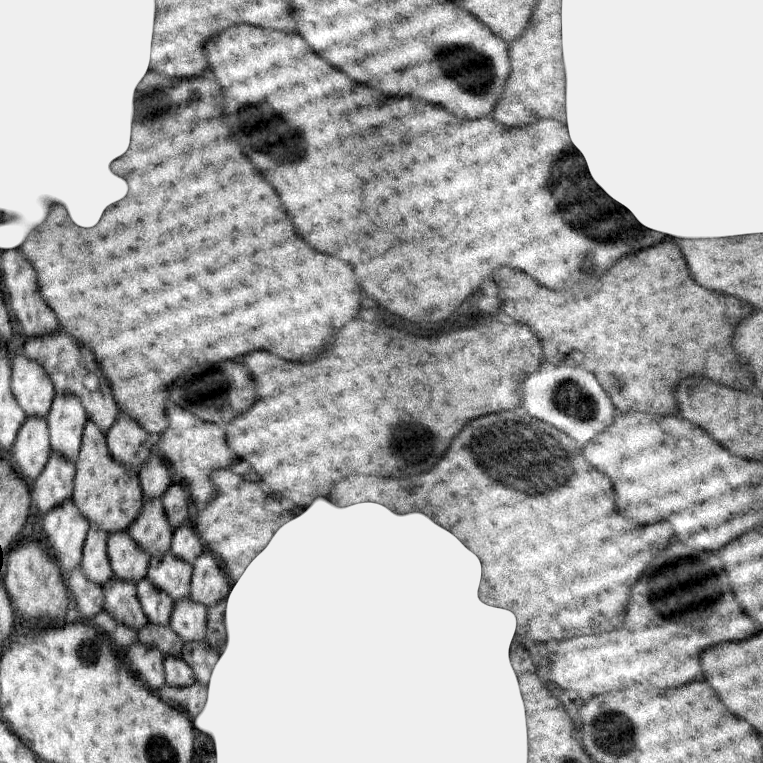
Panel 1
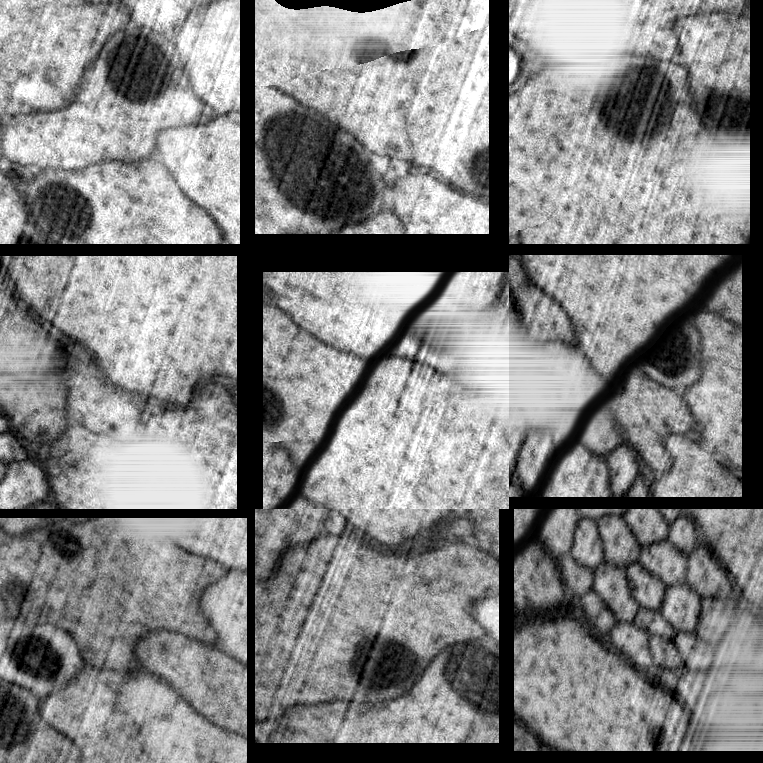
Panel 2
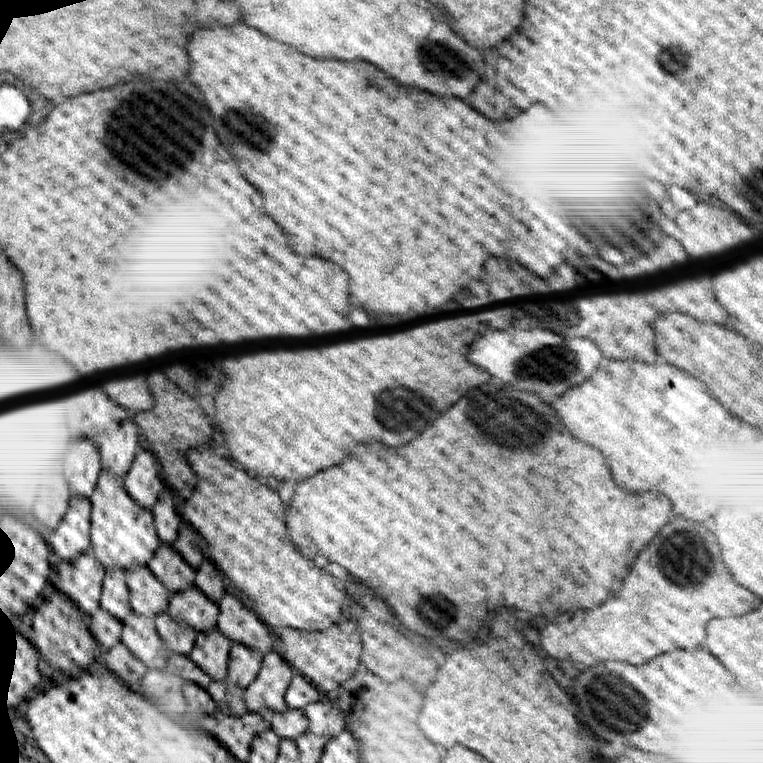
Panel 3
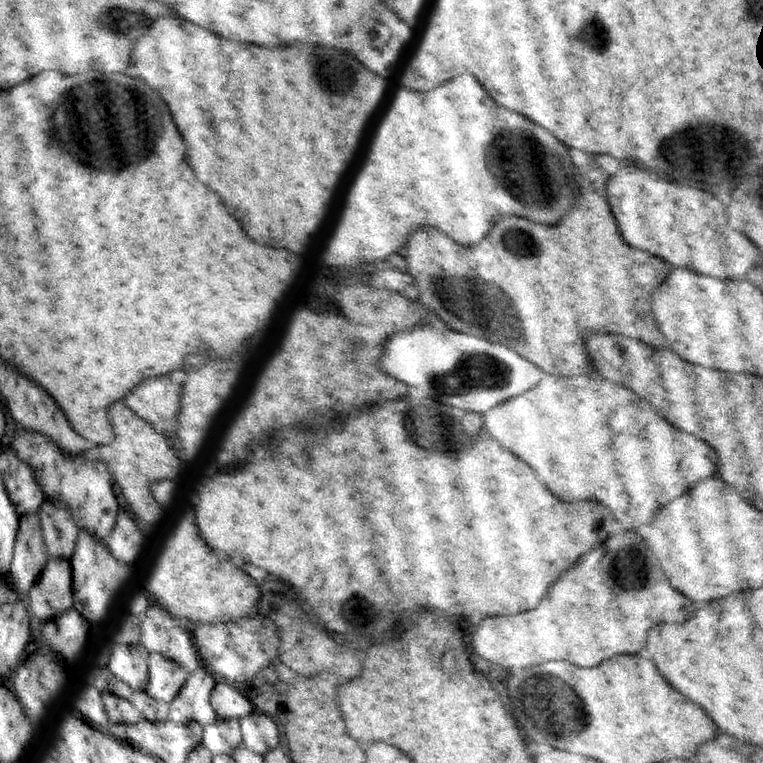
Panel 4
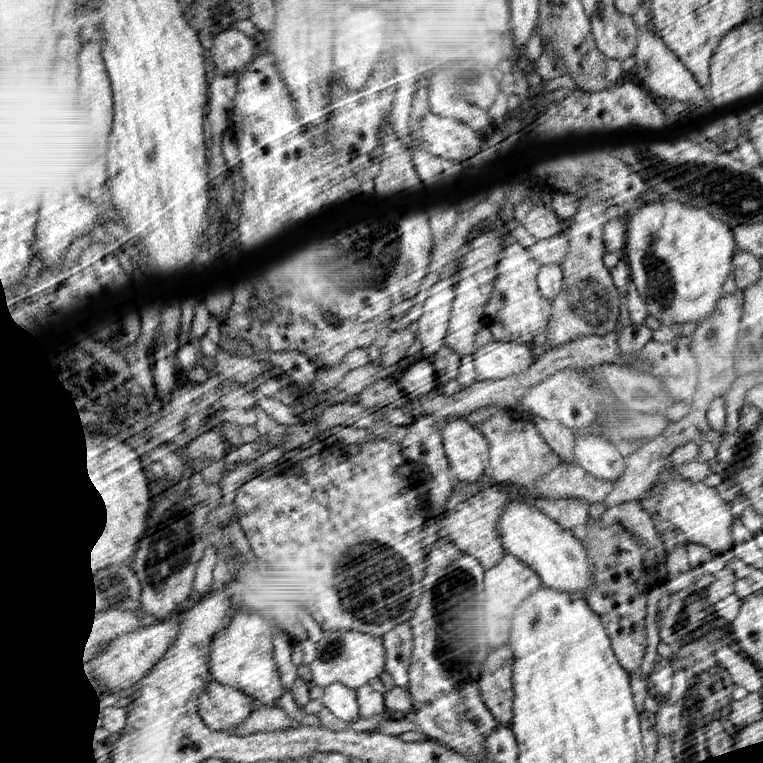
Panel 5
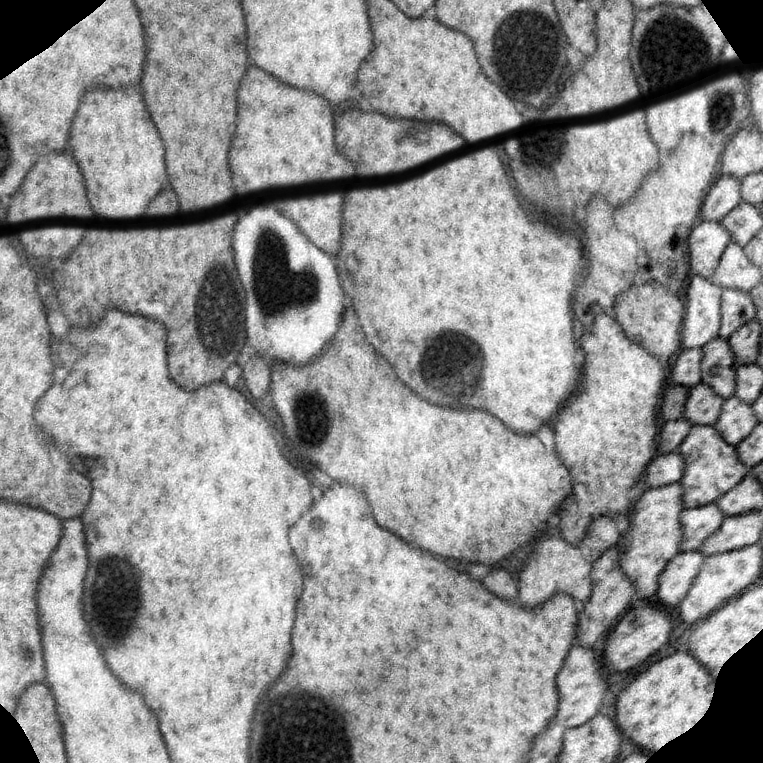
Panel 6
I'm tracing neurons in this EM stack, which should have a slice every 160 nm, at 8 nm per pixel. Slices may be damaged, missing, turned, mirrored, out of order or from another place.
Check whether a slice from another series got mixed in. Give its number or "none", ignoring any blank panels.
5

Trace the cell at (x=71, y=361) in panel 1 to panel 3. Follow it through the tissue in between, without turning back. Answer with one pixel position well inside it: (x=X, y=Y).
(x=88, y=412)

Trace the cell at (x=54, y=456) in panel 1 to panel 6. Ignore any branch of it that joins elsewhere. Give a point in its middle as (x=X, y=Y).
(x=747, y=495)

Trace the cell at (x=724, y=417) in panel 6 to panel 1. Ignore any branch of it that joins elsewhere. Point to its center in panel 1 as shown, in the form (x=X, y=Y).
(x=130, y=564)

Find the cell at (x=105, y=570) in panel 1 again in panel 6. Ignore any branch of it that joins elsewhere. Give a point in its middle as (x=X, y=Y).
(x=760, y=442)

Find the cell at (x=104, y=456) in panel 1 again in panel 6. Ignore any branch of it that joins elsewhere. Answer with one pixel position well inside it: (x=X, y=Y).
(x=713, y=466)

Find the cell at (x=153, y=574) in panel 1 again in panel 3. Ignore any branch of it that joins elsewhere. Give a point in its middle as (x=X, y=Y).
(x=193, y=607)

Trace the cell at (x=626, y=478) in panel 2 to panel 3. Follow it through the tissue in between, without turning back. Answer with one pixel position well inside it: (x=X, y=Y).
(x=167, y=516)

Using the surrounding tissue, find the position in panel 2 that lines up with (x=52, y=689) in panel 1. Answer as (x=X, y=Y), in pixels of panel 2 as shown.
(x=548, y=652)

